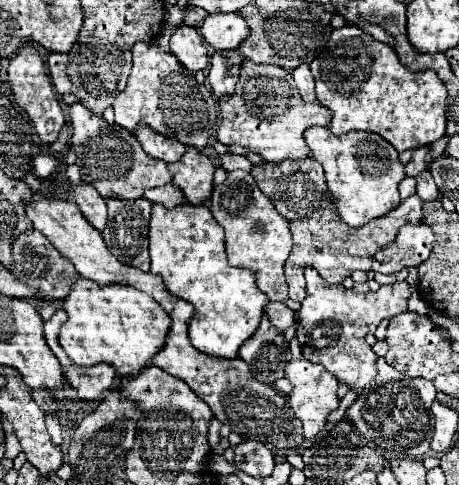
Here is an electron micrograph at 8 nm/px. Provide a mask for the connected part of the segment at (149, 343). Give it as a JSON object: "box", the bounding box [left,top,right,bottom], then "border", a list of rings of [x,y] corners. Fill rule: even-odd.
{"box":[59,276,171,376],"border":[[[77,276],[69,294],[63,298],[67,322],[59,330],[59,344],[67,356],[79,366],[93,366],[107,362],[123,376],[137,374],[163,346],[163,338],[171,326],[169,314],[145,292],[125,284],[99,286],[87,278]]]}

